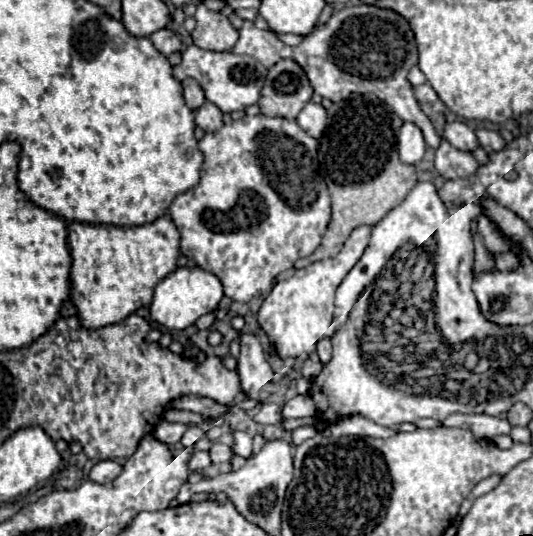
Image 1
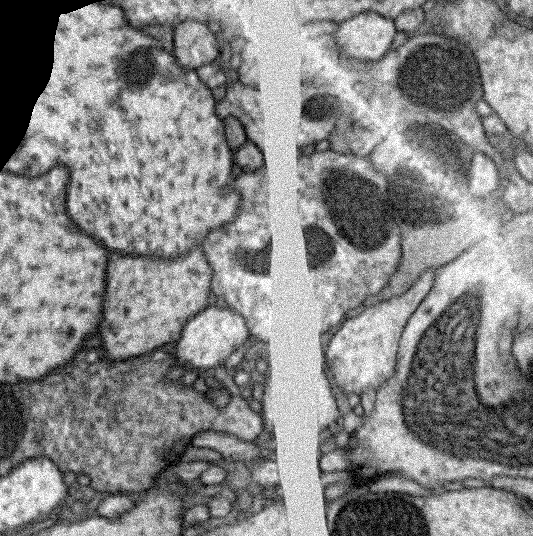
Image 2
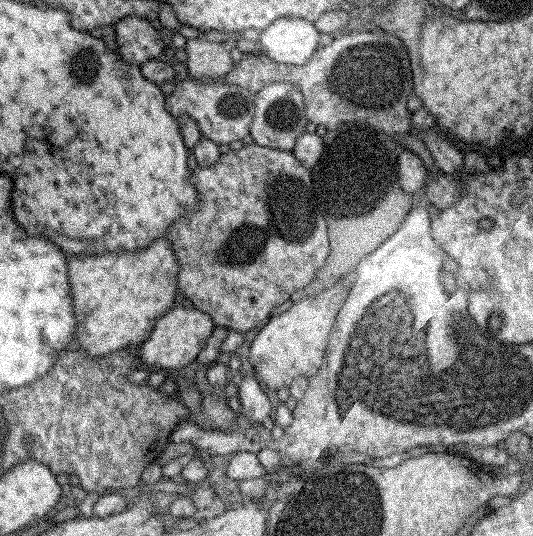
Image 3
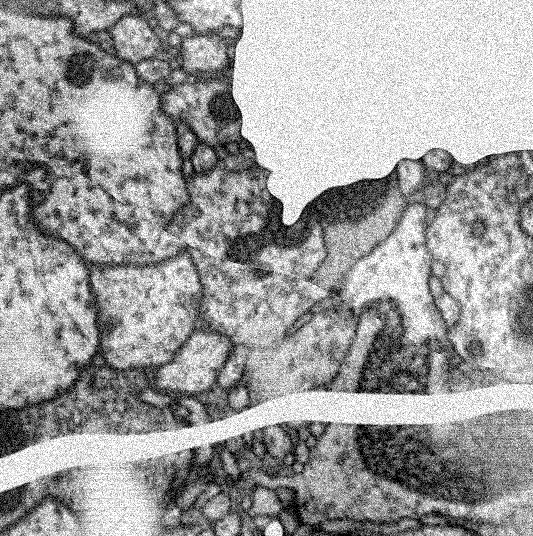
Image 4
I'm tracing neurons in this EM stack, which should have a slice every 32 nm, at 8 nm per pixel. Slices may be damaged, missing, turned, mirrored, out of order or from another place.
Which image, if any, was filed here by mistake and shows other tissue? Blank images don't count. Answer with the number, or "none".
none

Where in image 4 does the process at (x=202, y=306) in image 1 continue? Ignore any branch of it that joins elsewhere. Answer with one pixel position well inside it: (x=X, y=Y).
(x=198, y=362)

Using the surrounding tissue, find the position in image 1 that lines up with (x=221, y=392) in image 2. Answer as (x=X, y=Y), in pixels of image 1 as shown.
(x=197, y=354)

